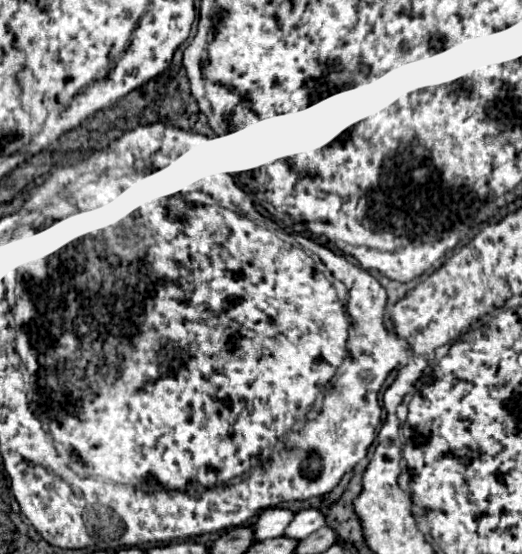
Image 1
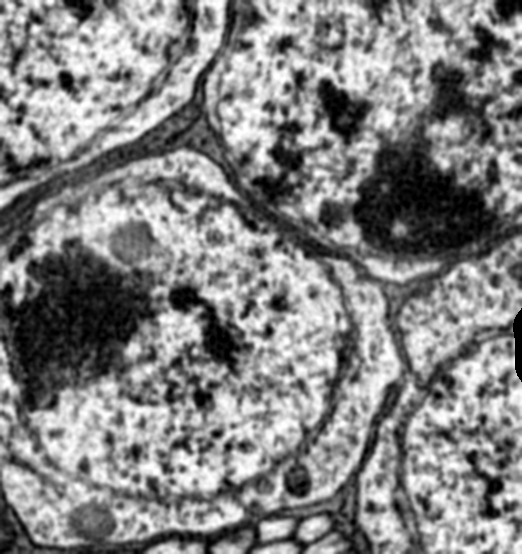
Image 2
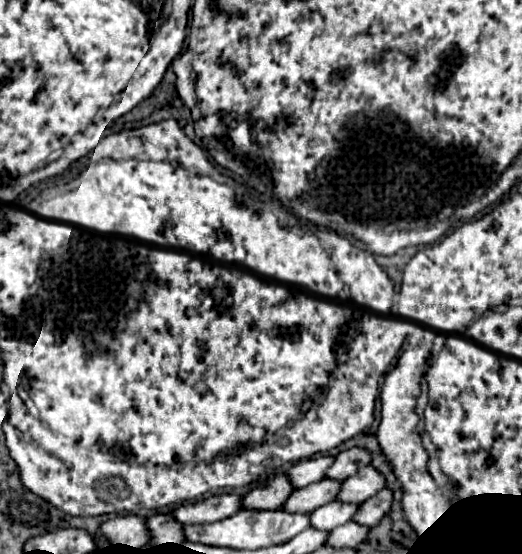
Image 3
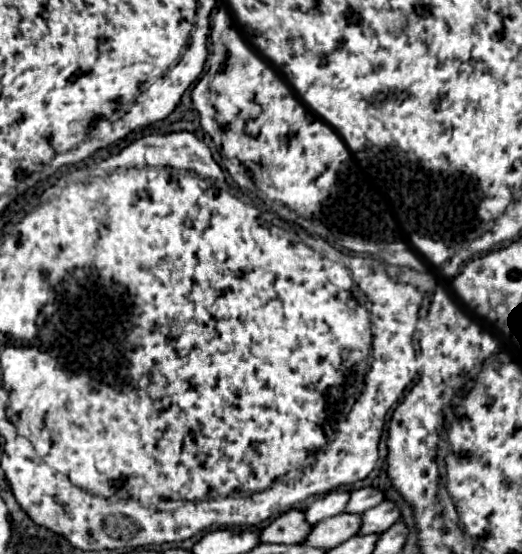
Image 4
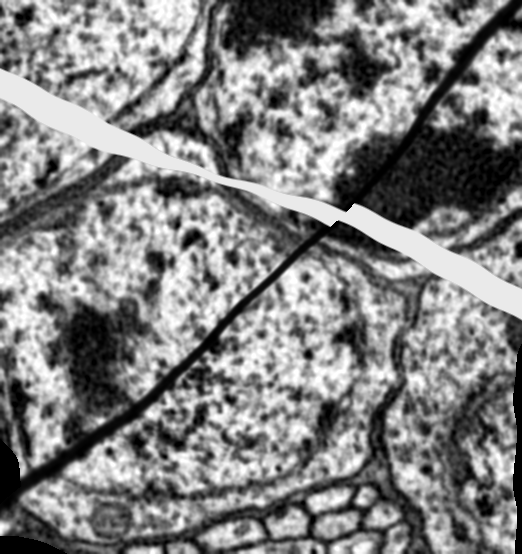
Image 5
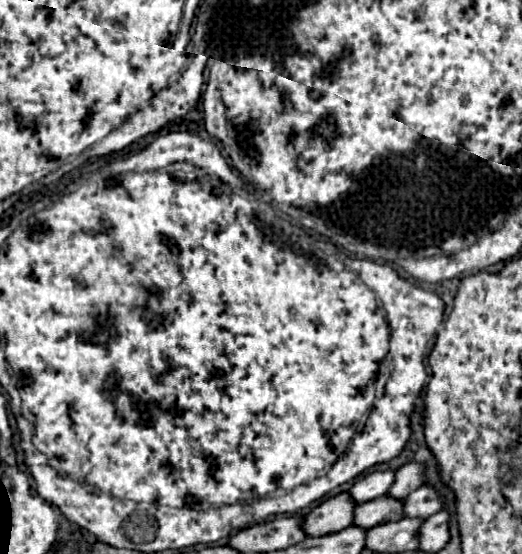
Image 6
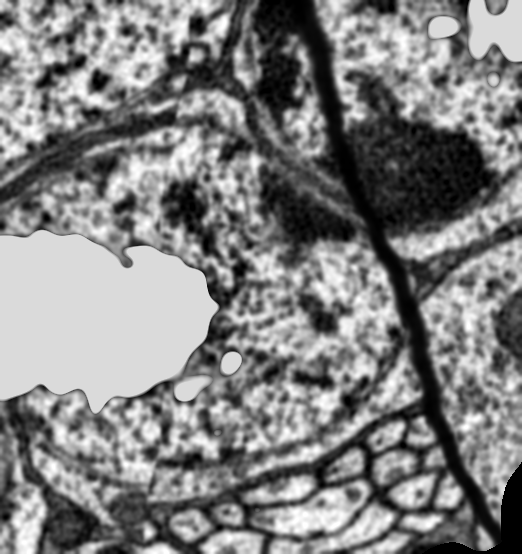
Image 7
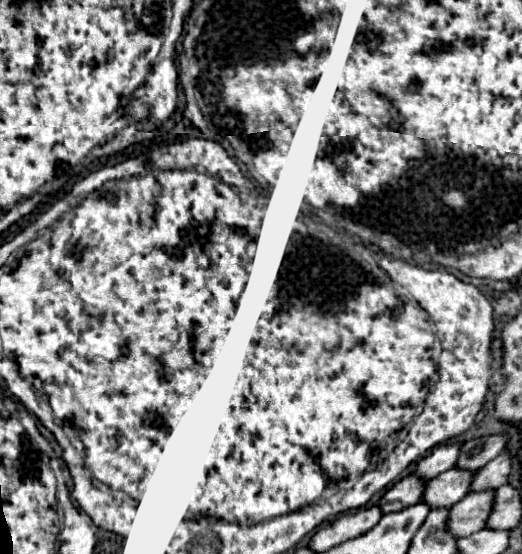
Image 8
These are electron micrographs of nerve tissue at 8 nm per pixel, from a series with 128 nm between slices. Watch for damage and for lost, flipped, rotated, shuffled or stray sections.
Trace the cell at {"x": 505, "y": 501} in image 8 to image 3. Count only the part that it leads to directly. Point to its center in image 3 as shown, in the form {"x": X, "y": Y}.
{"x": 371, "y": 512}

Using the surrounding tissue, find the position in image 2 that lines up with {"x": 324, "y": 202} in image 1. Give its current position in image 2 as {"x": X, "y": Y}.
{"x": 320, "y": 200}

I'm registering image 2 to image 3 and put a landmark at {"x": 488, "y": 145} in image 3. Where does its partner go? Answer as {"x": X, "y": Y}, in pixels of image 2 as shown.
{"x": 505, "y": 186}

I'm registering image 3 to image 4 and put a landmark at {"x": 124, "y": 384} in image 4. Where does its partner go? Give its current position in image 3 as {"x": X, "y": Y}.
{"x": 126, "y": 344}

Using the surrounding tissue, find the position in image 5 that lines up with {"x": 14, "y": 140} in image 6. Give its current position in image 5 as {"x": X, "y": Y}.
{"x": 0, "y": 157}

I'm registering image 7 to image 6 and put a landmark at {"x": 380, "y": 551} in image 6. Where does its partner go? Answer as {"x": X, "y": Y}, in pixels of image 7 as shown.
{"x": 369, "y": 518}

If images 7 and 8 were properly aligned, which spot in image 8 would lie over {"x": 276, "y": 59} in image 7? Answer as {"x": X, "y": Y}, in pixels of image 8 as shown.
{"x": 219, "y": 107}

